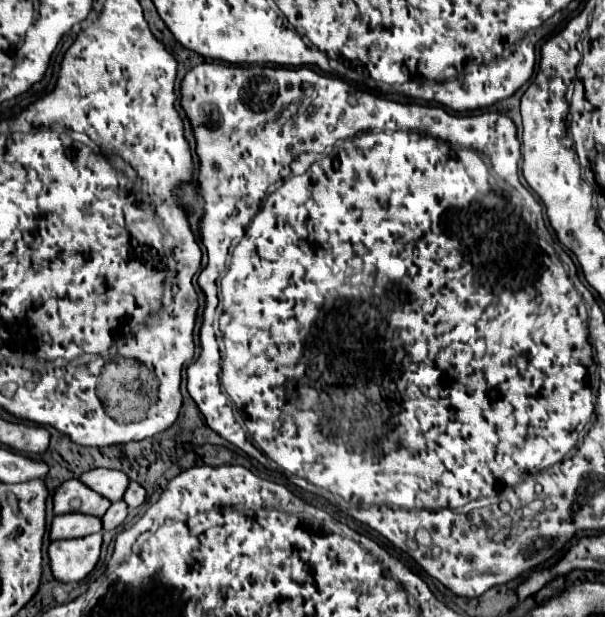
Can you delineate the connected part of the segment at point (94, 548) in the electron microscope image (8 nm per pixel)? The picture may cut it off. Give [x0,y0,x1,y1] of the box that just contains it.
[49,533,103,583]

